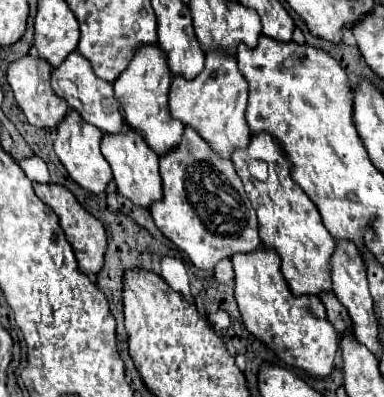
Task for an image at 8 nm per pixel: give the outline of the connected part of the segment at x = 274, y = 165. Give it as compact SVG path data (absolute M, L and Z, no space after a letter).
M264 134L252 136L246 150L236 150L232 154L232 164L244 182L252 208L256 208L262 246L280 256L282 274L290 286L290 292L296 296L318 296L322 292L330 292L330 258L336 250L336 242L324 228L316 204L292 180L288 160L284 160L284 152L276 148L276 140Z

